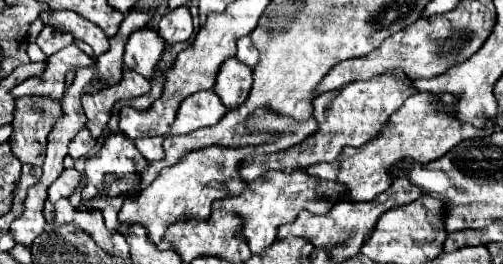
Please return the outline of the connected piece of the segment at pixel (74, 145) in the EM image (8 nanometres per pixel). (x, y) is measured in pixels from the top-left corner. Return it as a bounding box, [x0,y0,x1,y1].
[69,127,95,159]

